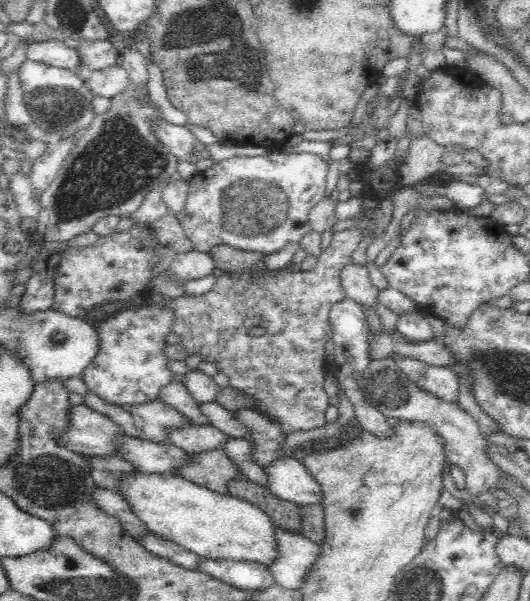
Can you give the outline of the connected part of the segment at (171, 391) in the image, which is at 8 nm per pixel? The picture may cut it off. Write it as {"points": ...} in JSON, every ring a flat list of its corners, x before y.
{"points":[[170,380,160,388,158,399,167,406,176,410,187,423,192,425,208,425,209,421,199,410,199,404,194,401,192,395,184,384]]}

